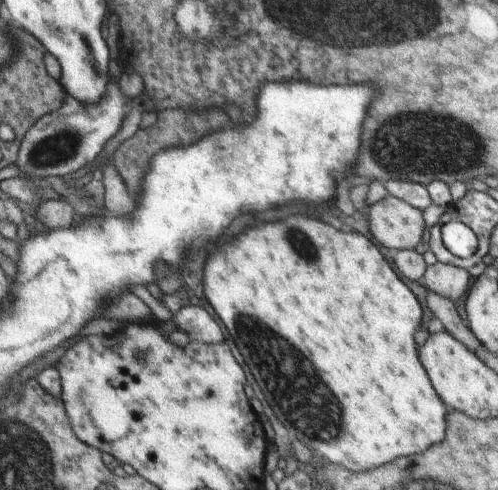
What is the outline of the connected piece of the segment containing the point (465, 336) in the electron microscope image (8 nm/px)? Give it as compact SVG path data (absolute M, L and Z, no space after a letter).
M427 290L426 298L427 307L432 311L433 316L442 321L445 330L456 340L465 344L472 352L475 352L476 348L482 345L462 321L453 301L430 290Z

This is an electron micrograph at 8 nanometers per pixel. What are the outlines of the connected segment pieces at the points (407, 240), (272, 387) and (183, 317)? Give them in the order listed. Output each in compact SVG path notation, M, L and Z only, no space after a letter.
M392 195L367 210L373 236L386 248L415 249L424 234L422 211Z
M294 214L286 216L284 220L276 222L260 222L252 228L242 230L234 240L220 244L210 256L204 266L204 294L222 320L222 324L228 328L228 334L232 334L232 340L236 343L244 362L250 368L252 376L261 387L262 394L270 408L288 430L290 440L301 440L306 446L313 448L315 455L328 458L328 462L343 466L349 471L362 472L376 469L380 465L392 462L398 457L410 457L423 453L432 444L438 444L446 434L446 408L436 390L432 388L426 370L422 368L416 352L414 332L420 326L422 320L422 308L418 299L410 292L410 288L398 278L398 274L392 270L390 264L384 259L378 246L361 233L346 232L334 228L334 226Z
M189 305L173 313L171 318L178 330L186 332L191 342L224 343L220 324L201 307Z

